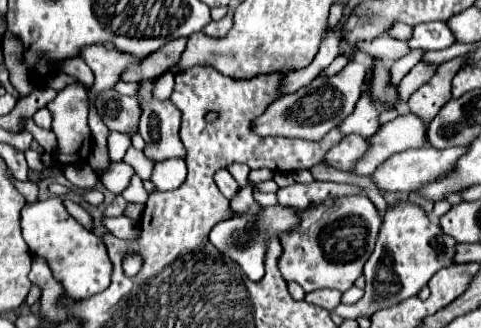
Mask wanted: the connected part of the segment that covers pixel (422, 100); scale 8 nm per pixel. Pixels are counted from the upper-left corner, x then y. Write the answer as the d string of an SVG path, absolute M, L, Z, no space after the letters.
M455 57L451 61L441 63L437 73L433 75L433 79L429 83L421 85L409 97L409 109L415 115L423 117L425 121L431 121L433 115L437 115L437 111L451 99L449 89L451 89L451 79L453 77L449 77L449 73L457 73L463 63L465 63L465 57Z

